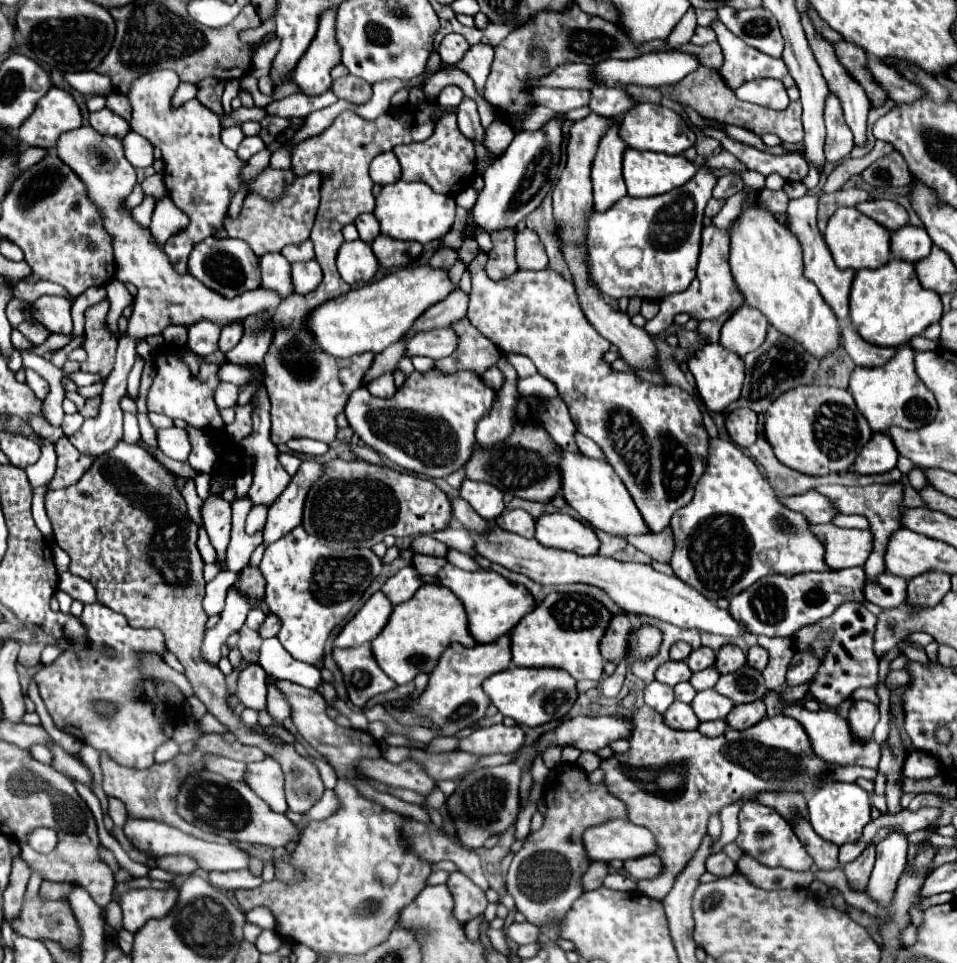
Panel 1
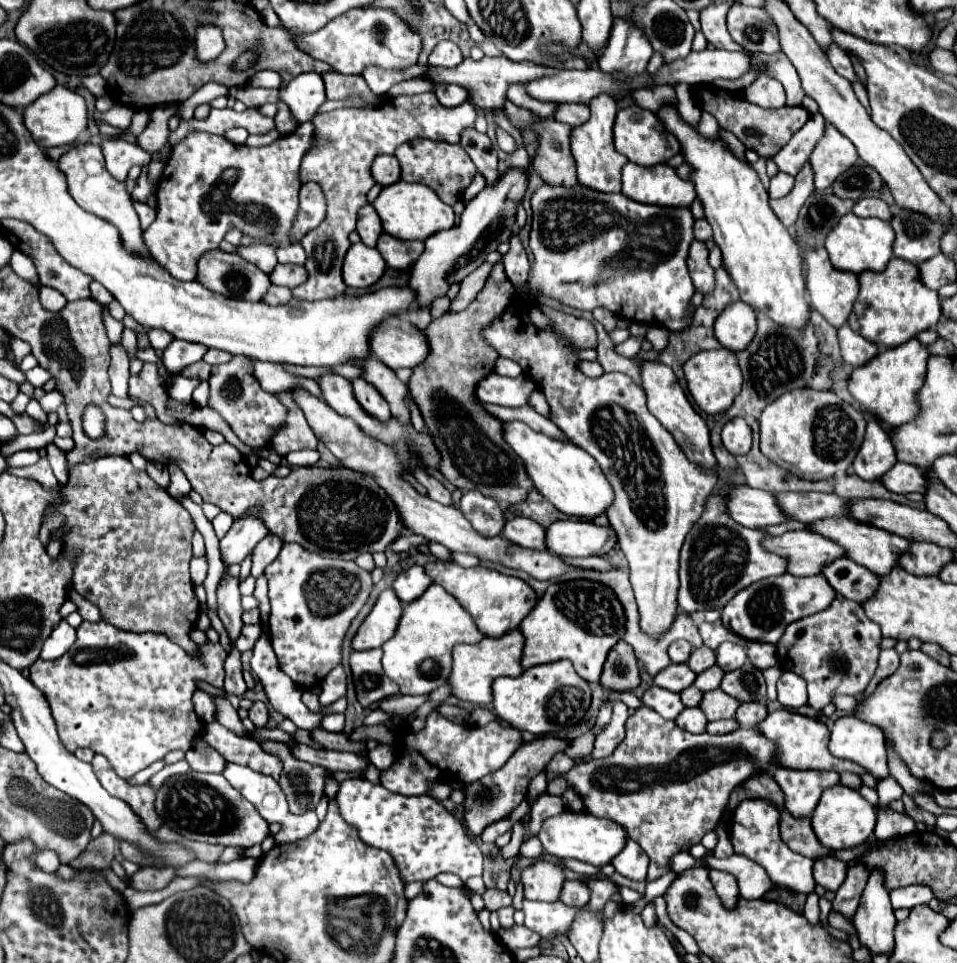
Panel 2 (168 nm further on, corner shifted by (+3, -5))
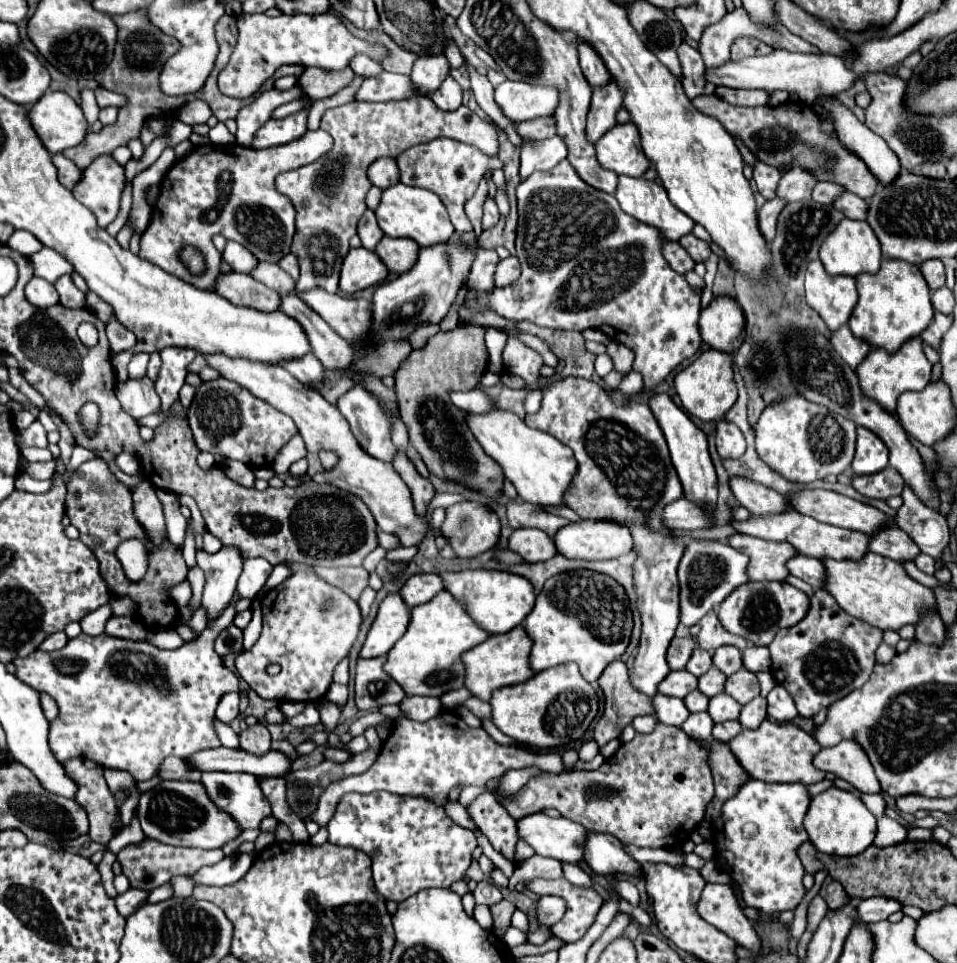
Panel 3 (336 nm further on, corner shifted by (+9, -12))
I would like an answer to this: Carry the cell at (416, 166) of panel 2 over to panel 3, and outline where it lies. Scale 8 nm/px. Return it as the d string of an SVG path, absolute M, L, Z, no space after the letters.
M438 137L436 141L414 145L414 147L406 149L404 153L400 153L396 157L396 161L400 167L402 183L412 185L412 187L430 189L444 201L450 221L458 233L472 231L472 223L468 221L468 217L464 213L464 203L474 195L474 191L478 189L478 183L486 175L486 171L502 165L498 161L498 157L488 157L480 149L474 149L472 145L454 141L454 139L446 139L446 137Z

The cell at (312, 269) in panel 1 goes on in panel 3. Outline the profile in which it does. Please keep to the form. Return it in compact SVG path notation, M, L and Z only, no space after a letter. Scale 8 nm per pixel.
M262 261L262 263L258 263L258 265L250 271L250 275L252 275L256 281L264 283L266 287L274 289L274 291L280 293L280 295L290 293L290 291L294 289L294 285L296 285L296 281L294 281L284 269L280 269L276 263L266 263L266 261Z

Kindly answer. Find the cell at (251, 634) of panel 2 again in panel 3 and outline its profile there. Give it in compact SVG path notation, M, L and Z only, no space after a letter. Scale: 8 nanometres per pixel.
M236 625L226 627L214 641L214 649L218 655L240 653L242 651L242 631Z

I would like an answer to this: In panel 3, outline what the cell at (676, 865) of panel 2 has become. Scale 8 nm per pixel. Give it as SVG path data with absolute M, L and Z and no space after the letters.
M592 833L586 837L586 863L596 875L642 875L640 865L622 849L622 843L610 833Z

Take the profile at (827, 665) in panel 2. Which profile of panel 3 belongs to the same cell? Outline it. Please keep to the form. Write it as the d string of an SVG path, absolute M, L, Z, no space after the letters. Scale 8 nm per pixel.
M814 589L808 615L798 625L782 629L768 645L770 655L774 647L772 675L794 697L798 713L814 717L822 707L832 705L868 681L876 663L874 651L880 643L882 631L878 627L850 617L824 589Z

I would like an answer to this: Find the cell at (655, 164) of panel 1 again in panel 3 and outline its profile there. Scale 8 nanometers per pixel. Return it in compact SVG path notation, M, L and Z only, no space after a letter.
M622 175L620 183L618 183L618 189L616 189L616 199L618 199L622 211L626 211L628 215L636 217L638 221L642 221L642 223L652 225L654 229L658 229L664 241L678 241L680 237L692 233L694 221L686 213L682 213L680 209L676 209L670 203L666 189L662 189L662 185L656 183L656 181L646 181L642 177L634 179L634 177Z

